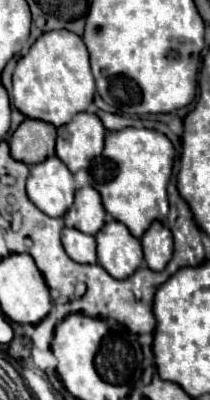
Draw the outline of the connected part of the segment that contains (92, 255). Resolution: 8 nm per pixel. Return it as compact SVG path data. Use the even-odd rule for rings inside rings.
M76 228L62 230L62 244L66 254L80 264L96 264L96 240Z

